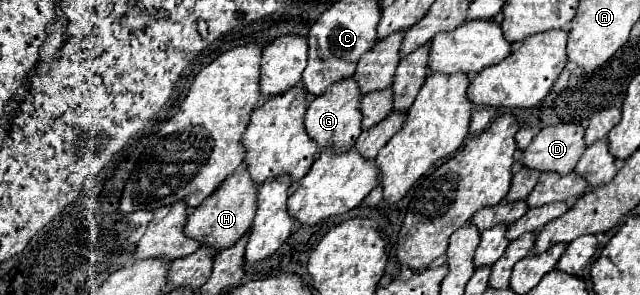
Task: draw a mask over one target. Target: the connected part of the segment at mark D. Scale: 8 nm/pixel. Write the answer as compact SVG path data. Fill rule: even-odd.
M559 124L543 128L523 150L521 162L531 170L569 174L583 152L583 128L579 124Z

